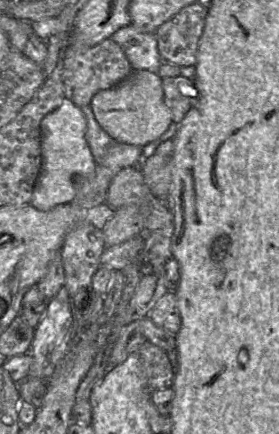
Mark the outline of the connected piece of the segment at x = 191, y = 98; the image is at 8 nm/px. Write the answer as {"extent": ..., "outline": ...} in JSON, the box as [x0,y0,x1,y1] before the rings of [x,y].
{"extent":[162,75,198,124],"outline":[[[181,75],[162,78],[164,102],[172,114],[172,122],[179,124],[197,102],[198,91],[193,80]]]}

